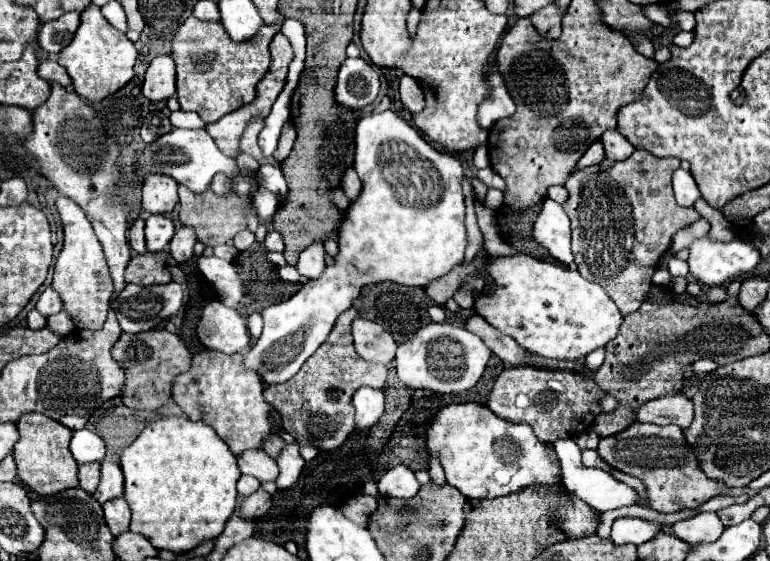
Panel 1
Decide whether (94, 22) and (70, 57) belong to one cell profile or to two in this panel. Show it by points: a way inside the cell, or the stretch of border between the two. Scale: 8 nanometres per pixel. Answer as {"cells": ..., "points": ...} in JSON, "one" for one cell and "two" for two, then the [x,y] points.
{"cells":"one","points":[[85,37]]}

